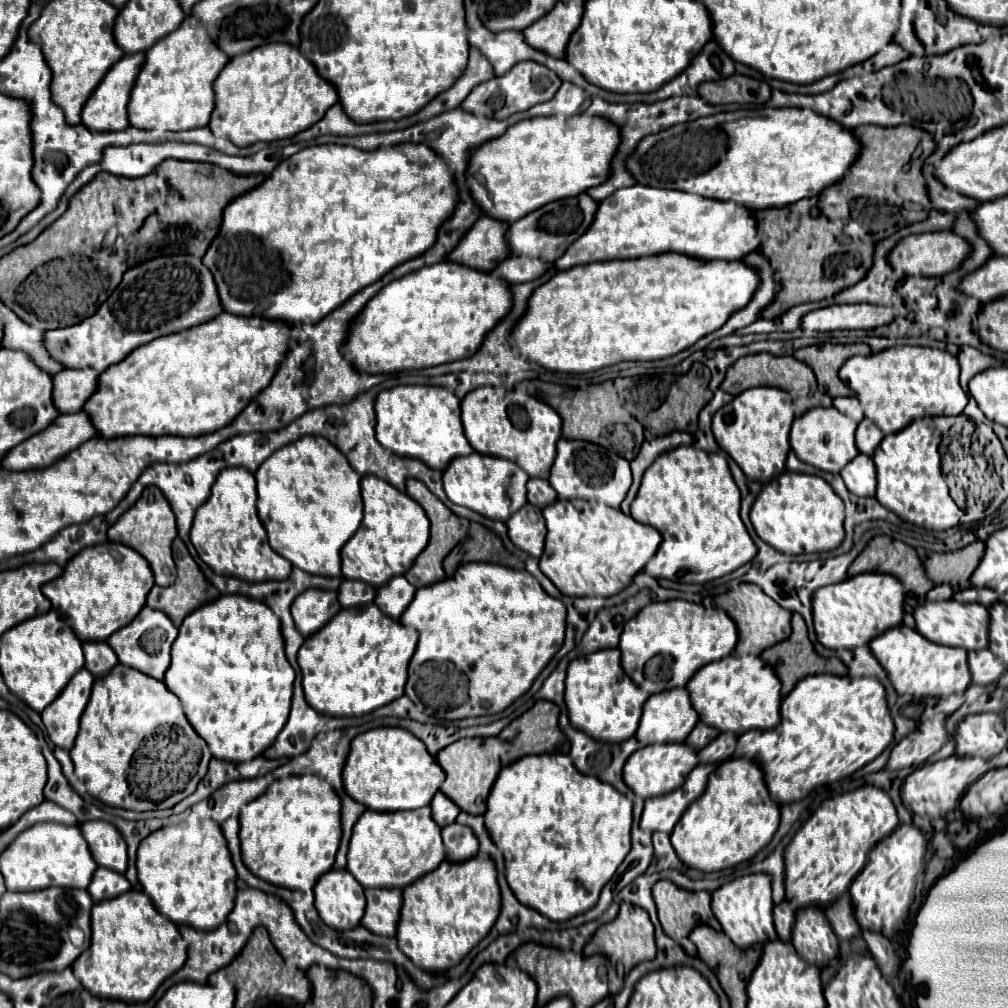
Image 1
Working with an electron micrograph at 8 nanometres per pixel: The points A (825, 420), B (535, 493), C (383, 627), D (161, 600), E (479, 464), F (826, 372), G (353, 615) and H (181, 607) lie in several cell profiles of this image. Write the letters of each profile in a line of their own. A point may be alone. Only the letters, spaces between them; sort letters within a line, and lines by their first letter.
A
B
C G
D H
E
F

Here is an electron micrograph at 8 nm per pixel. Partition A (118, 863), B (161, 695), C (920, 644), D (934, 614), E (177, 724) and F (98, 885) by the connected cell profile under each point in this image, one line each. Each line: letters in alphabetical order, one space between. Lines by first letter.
A
B E
C
D
F

